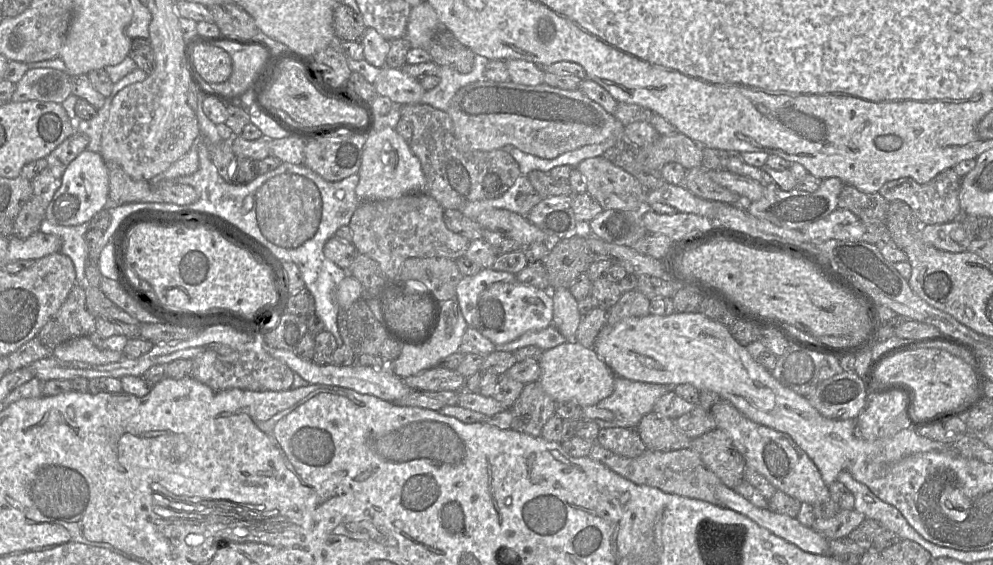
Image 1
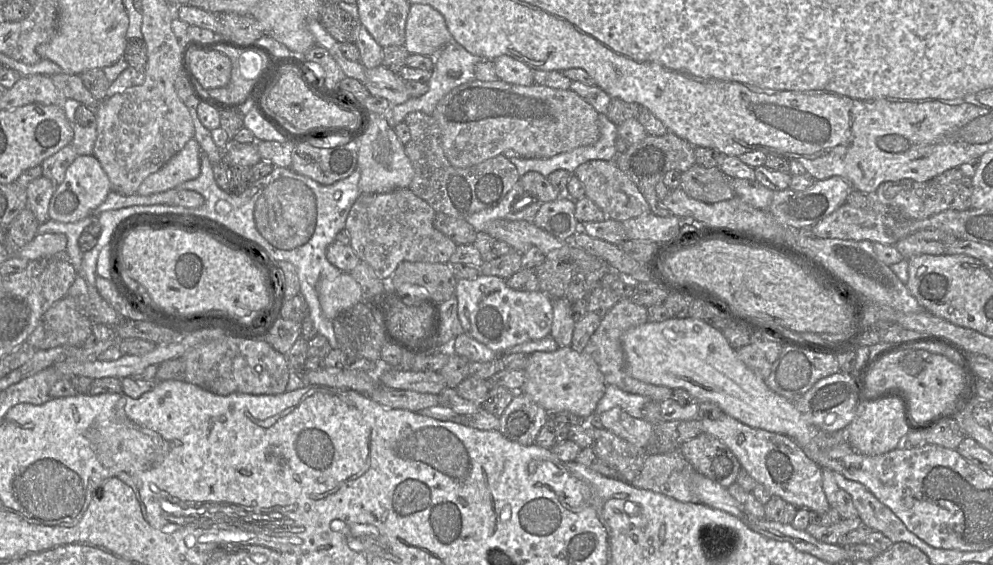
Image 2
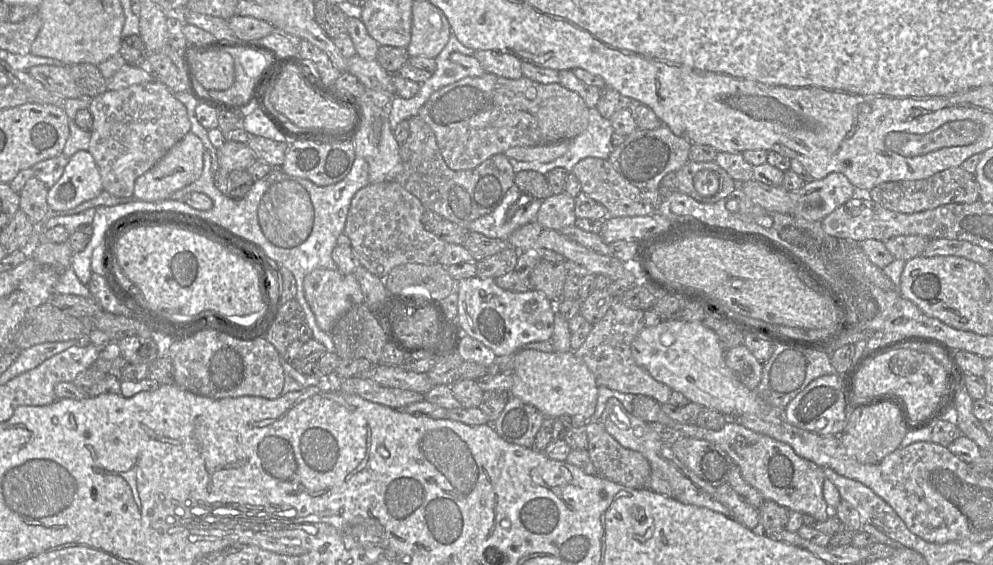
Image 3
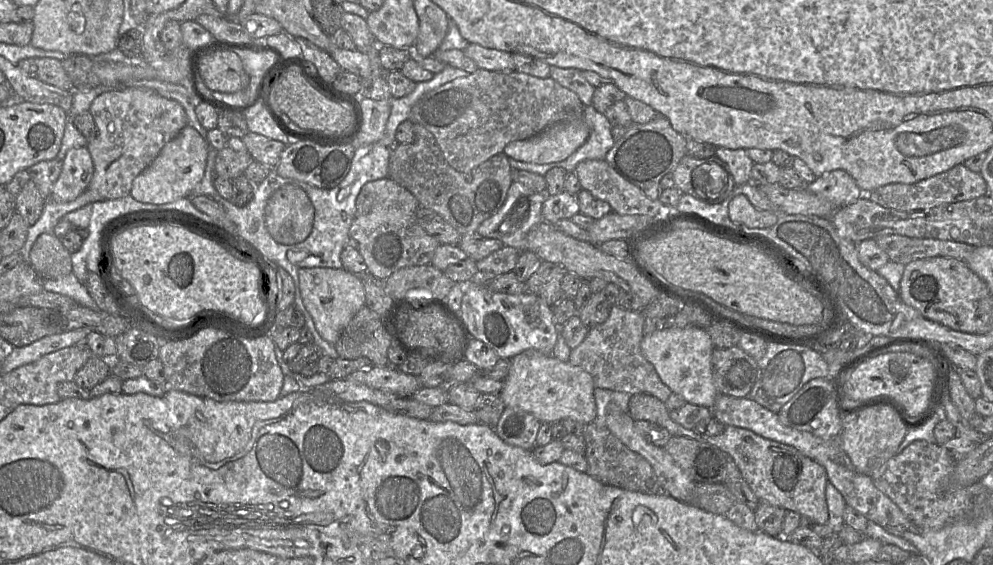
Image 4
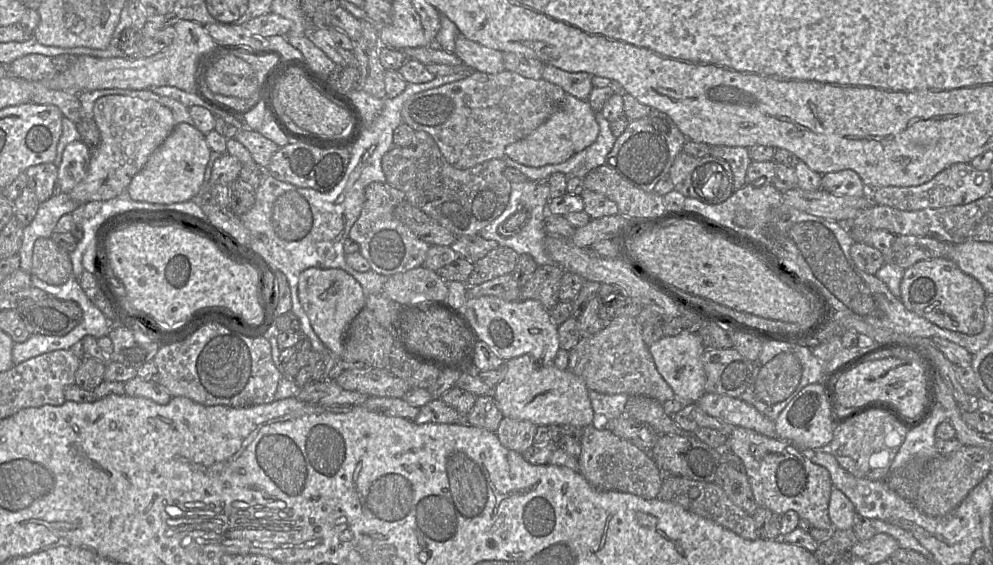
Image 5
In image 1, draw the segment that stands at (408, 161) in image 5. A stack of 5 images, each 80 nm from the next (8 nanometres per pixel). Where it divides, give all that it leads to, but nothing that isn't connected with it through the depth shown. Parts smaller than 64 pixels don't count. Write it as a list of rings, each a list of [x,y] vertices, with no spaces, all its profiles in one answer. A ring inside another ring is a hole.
[[[417,103],[400,106],[400,115],[412,124],[412,137],[408,144],[421,163],[426,180],[425,193],[444,209],[462,212],[468,203],[498,198],[522,175],[517,161],[504,149],[461,149],[454,134],[453,122],[446,111]]]

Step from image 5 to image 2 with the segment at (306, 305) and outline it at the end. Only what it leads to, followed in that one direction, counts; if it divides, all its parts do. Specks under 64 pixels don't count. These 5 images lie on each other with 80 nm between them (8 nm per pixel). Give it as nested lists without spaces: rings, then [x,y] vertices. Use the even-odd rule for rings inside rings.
[[[350,272],[335,278],[320,277],[315,286],[321,310],[332,321],[340,312],[363,301],[360,285]]]

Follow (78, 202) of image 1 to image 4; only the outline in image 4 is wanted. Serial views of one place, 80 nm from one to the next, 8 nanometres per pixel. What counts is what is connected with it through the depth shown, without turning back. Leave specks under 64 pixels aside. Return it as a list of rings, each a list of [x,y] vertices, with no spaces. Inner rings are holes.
[[[87,147],[70,149],[66,153],[61,173],[47,200],[57,203],[75,200],[88,188],[93,172],[93,161]]]

